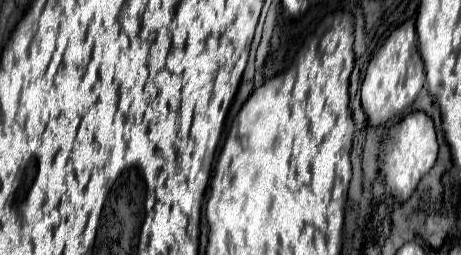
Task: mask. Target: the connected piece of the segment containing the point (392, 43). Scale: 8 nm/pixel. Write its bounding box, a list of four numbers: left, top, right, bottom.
[360,20,424,126]

